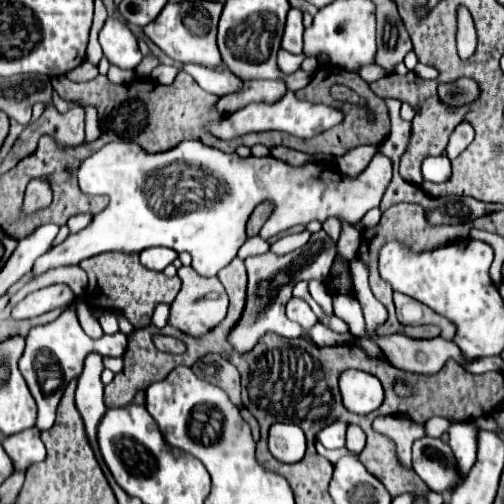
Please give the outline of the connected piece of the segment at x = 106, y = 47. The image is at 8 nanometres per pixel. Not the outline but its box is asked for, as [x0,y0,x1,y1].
[99,16,141,70]

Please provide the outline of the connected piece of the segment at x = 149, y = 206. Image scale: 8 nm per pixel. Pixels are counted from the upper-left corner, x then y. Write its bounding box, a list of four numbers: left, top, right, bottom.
[33,140,391,278]

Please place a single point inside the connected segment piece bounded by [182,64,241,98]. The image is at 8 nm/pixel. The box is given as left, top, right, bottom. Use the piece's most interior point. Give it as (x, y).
(219, 83)

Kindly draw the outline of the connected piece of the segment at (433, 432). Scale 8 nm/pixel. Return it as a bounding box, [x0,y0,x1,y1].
[425,419,452,438]

